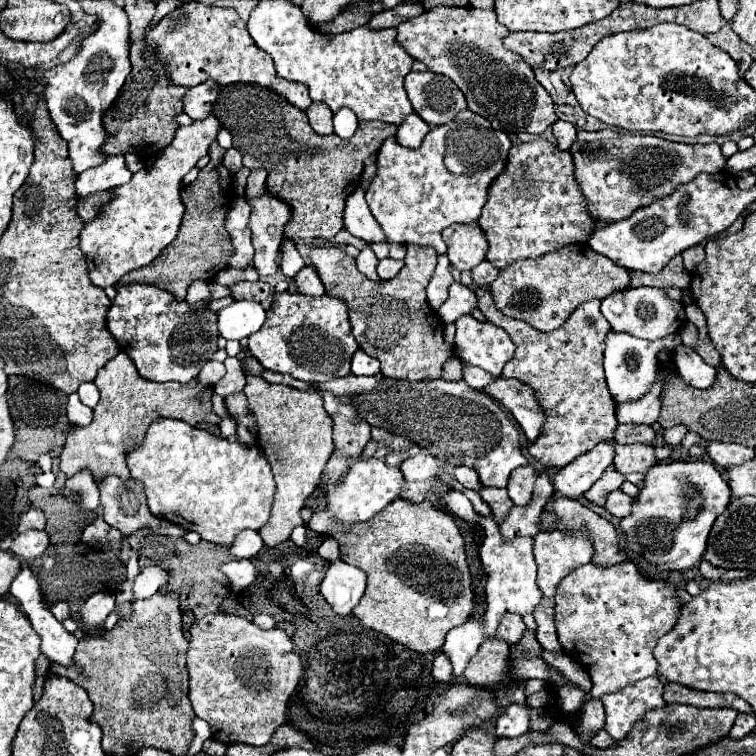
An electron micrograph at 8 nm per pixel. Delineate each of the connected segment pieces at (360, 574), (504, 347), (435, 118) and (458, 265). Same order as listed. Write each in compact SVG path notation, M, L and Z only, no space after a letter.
M336 559L330 563L320 593L330 603L334 613L346 617L358 605L366 589L366 573L354 565Z
M462 315L455 322L454 349L468 365L482 367L492 375L500 375L504 363L514 355L514 343L504 329Z
M412 71L404 79L404 87L414 111L432 127L454 119L458 111L466 109L462 91L444 75L436 75L432 71Z
M450 225L444 229L444 243L448 245L448 259L454 269L470 271L480 265L488 251L488 239L480 225Z

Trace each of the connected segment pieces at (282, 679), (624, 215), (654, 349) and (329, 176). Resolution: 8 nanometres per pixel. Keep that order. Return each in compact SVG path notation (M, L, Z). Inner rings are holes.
M208 613L192 625L186 657L190 673L190 701L196 717L210 725L212 739L226 745L266 745L276 727L286 721L286 703L302 677L302 661L294 653L292 639L286 635L286 631L264 631L252 621L234 613Z
M578 131L578 137L570 149L574 159L574 177L576 183L586 199L586 211L598 223L614 223L628 219L636 209L652 205L658 199L664 199L676 191L676 187L690 183L700 173L720 173L726 167L726 159L720 151L720 145L686 145L686 143L672 143L654 135L640 135L628 131ZM610 173L618 173L618 181L610 181Z
M610 331L606 335L606 347L604 347L604 371L606 371L606 381L608 381L608 389L610 389L612 397L618 403L644 397L650 391L650 387L656 379L656 373L658 373L656 355L663 348L673 350L681 344L679 332L656 341L642 341L642 339L636 339L634 335L628 335L628 333Z
M252 83L222 87L212 113L232 135L234 147L244 157L244 167L268 169L268 189L292 205L292 219L286 223L284 237L294 241L332 237L330 233L336 235L344 227L344 203L346 197L360 185L362 165L370 157L370 137L380 137L382 127L388 125L380 121L360 123L358 131L350 139L340 139L338 135L318 135L310 127L302 109L288 103L276 91Z

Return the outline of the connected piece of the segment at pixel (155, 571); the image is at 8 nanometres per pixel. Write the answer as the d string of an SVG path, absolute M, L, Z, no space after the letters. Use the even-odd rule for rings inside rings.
M158 565L144 567L134 581L134 599L148 599L170 581L170 571Z

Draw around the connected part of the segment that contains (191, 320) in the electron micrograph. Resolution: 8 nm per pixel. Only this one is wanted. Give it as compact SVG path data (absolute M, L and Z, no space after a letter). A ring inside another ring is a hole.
M126 283L116 289L116 295L108 307L108 331L114 335L120 351L130 355L140 377L148 381L190 383L218 351L218 319L208 305L228 295L228 287L212 283L210 299L198 301L192 309L190 303L178 301L172 293L156 285Z

